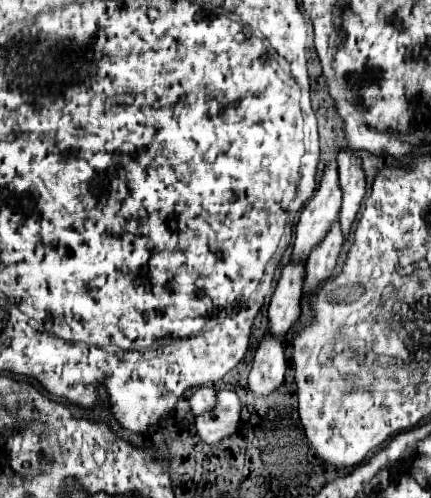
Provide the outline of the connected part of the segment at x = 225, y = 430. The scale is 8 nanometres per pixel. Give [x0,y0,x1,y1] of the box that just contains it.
[196,391,240,445]

